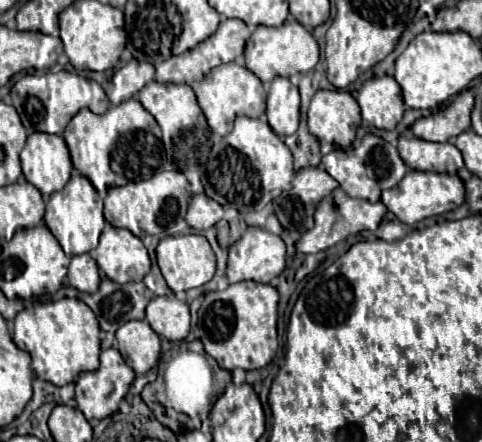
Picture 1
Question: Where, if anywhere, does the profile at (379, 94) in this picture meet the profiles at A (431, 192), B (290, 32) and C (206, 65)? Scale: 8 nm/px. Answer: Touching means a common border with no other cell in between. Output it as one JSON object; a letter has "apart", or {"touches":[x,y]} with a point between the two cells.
{"A":"apart","B":"apart","C":"apart"}

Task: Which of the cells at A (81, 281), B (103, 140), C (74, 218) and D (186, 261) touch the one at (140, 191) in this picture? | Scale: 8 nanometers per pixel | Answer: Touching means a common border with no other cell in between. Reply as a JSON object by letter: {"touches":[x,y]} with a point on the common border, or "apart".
{"A":"apart","B":{"touches":[136,181]},"C":{"touches":[103,209]},"D":{"touches":[172,236]}}

